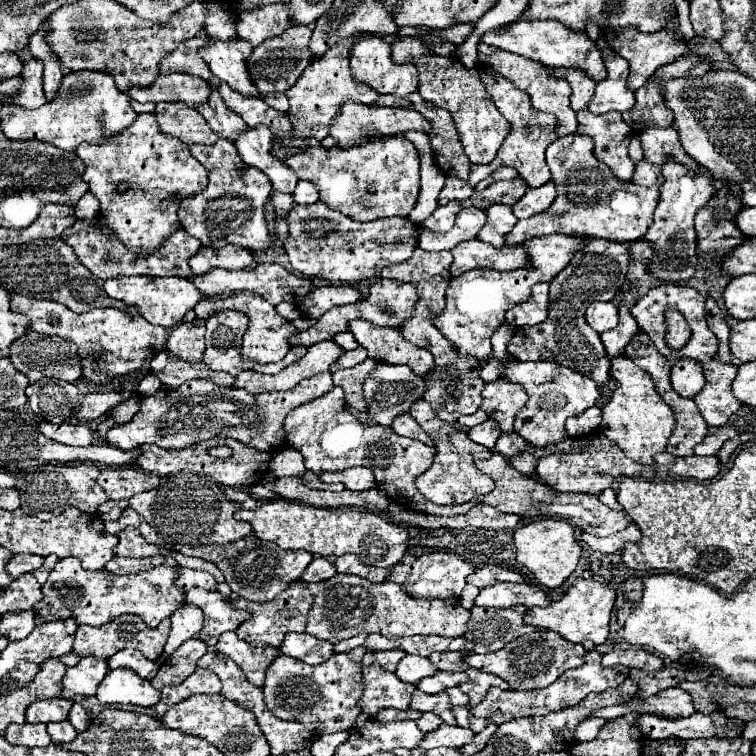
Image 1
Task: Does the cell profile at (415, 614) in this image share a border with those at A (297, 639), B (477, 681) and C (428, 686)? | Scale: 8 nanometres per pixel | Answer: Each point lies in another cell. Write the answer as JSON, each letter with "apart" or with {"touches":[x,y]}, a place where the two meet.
{"A":{"touches":[320,638]},"B":"apart","C":"apart"}

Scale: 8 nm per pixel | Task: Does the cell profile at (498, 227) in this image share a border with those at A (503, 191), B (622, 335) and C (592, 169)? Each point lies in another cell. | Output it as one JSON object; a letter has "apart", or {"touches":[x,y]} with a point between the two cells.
{"A":{"touches":[498,203]},"B":"apart","C":{"touches":[509,232]}}

